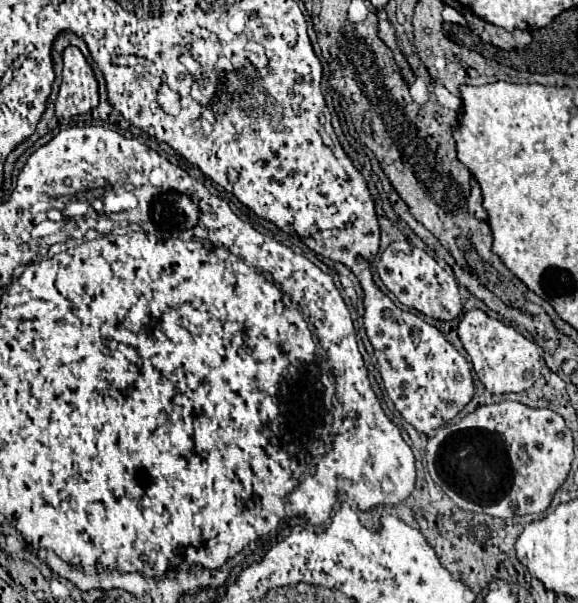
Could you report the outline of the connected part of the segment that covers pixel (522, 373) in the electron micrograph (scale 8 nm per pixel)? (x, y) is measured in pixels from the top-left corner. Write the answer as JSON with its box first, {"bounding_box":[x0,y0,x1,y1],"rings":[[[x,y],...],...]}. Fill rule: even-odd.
{"bounding_box":[457,310,541,394],"rings":[[[469,310],[459,318],[457,334],[473,362],[473,368],[491,394],[523,392],[533,386],[541,372],[539,346],[519,334],[513,326],[507,326],[495,318],[489,318],[481,310]]]}

